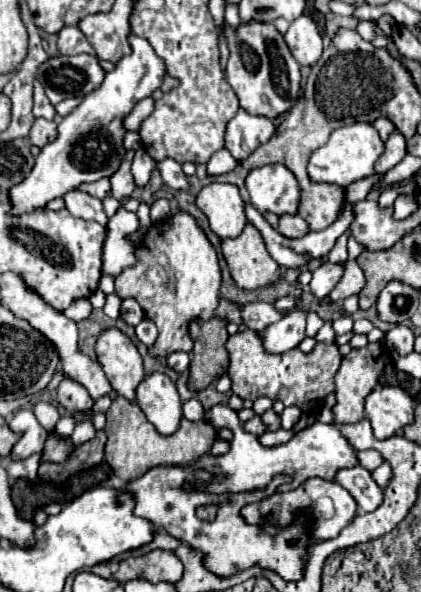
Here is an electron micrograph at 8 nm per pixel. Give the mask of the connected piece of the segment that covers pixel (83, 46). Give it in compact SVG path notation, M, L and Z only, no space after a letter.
M70 25L58 33L56 49L58 49L58 55L78 55L78 53L94 55L94 49L86 41L84 33L78 27L70 27Z

